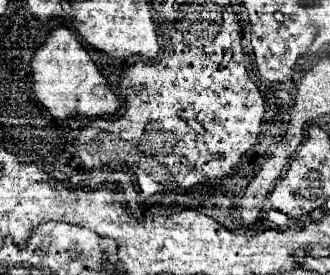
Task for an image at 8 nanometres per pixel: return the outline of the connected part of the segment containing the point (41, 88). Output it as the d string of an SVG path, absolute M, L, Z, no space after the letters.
M66 26L54 28L46 42L36 50L32 58L32 78L36 98L58 120L70 120L78 116L84 118L112 116L120 108L118 96L108 86L106 78L98 72L96 64L90 60L82 44L76 40L74 32L68 30Z

